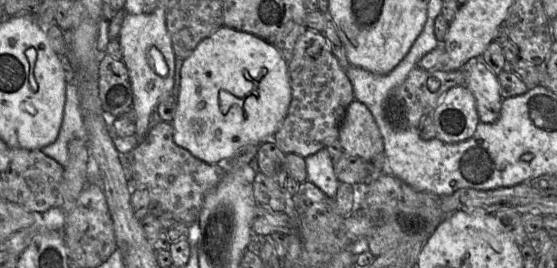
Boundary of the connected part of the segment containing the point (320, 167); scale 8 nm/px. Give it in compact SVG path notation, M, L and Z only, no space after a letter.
M326 148L305 158L307 181L316 185L328 197L335 199L340 185L334 172L334 165L330 153Z

